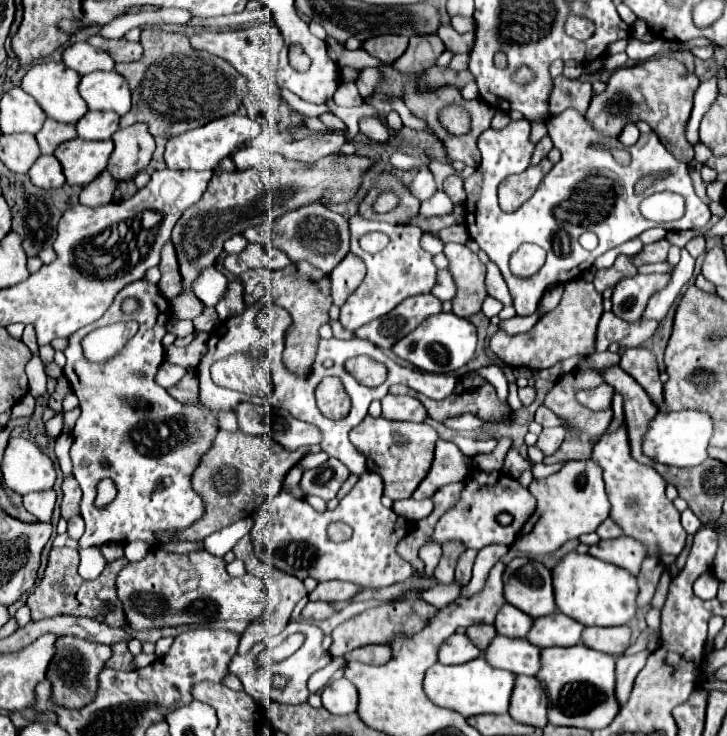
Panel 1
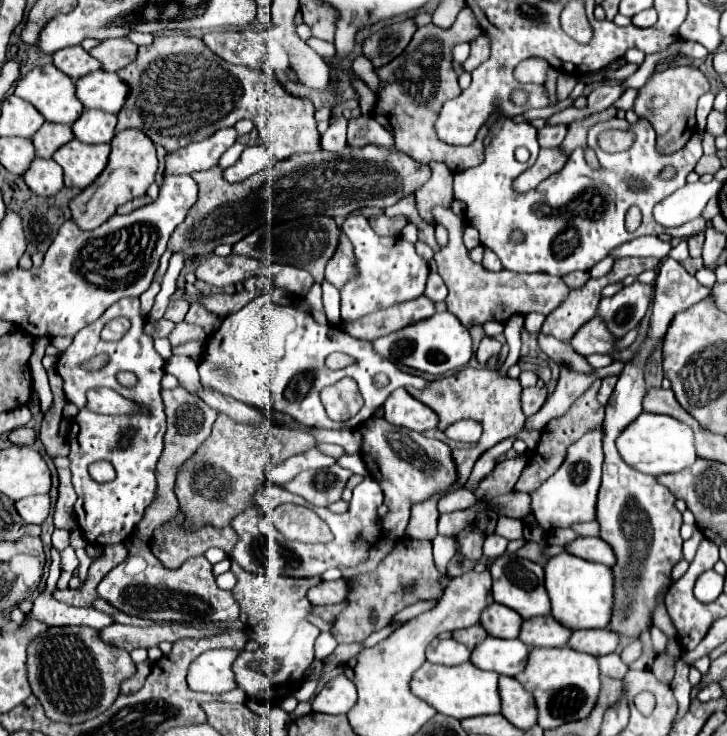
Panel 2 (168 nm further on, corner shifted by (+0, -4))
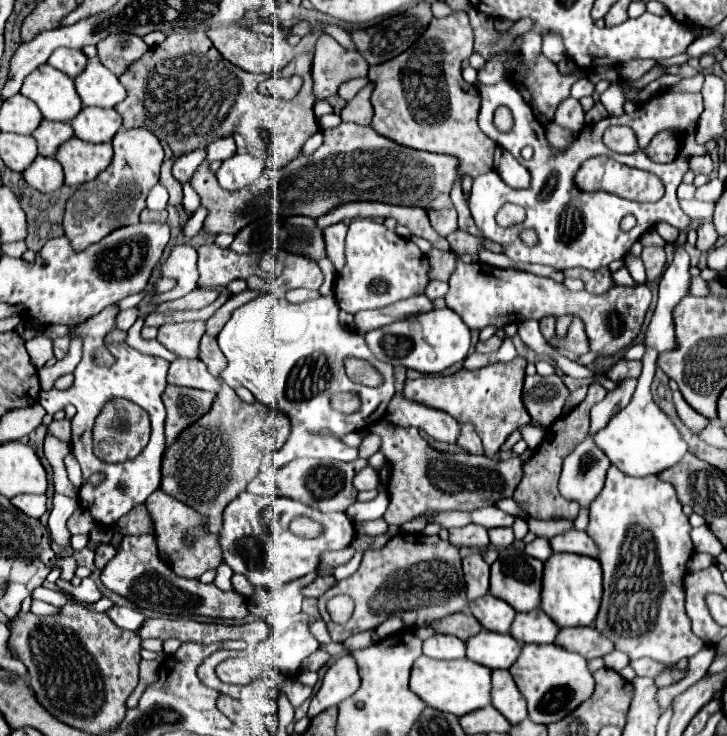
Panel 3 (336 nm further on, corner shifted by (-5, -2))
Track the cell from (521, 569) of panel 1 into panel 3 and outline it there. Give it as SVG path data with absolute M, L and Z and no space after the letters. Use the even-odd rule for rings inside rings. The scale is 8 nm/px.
M513 546L503 548L499 552L499 558L491 564L489 594L505 600L517 612L529 612L531 608L539 608L539 602L541 602L541 574L543 574L543 562L541 560L531 558L529 554L515 550Z

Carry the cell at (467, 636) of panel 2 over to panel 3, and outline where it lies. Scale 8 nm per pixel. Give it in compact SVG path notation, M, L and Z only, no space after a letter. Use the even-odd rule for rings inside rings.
M457 612L453 616L445 616L431 624L431 628L439 634L453 634L461 640L467 640L469 636L475 636L481 630L481 624L477 624L475 616L469 612Z

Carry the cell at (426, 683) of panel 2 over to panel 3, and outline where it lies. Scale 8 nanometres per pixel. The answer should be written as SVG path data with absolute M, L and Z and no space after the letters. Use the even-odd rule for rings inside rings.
M419 656L413 662L409 686L427 706L433 706L441 712L451 712L455 716L463 716L491 704L491 668L471 662L469 658L435 660L429 656Z

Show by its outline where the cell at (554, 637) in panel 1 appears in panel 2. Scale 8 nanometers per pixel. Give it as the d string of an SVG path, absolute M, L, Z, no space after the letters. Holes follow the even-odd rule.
M548 614L548 616L524 620L524 626L522 626L518 638L528 648L534 648L534 646L562 648L562 646L568 646L570 636L572 636L572 630Z

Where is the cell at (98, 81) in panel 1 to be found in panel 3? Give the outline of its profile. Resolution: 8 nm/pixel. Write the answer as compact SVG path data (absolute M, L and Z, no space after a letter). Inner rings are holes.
M91 60L75 78L75 90L85 106L113 108L125 98L125 88L99 60Z

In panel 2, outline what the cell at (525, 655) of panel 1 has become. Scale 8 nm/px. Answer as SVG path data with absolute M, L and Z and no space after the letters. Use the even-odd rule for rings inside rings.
M488 636L476 650L470 662L480 670L492 670L504 676L516 676L526 668L530 648L522 640L502 640Z

